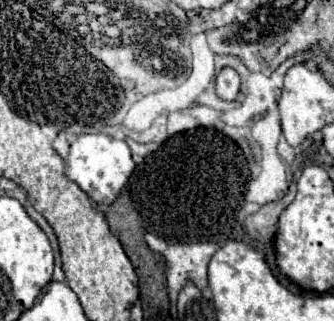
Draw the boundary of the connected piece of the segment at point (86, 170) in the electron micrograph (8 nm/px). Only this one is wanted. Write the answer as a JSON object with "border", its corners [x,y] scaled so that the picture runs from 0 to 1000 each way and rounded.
{"border":[[[314,414],[275,417],[287,421],[240,421],[210,452],[210,477],[192,495],[198,551],[222,564],[293,639],[329,639],[353,614],[365,583],[383,570],[401,533],[401,502],[389,489],[389,458],[377,452],[377,439],[353,439]]]}

